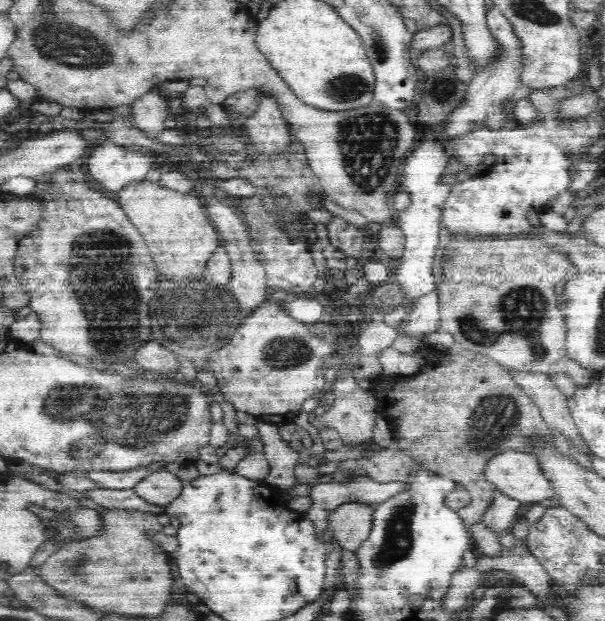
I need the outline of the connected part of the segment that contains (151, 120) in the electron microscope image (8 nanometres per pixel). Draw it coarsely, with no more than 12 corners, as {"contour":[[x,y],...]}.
{"contour":[[156,87],[130,106],[135,126],[147,134],[164,129],[169,97]]}

